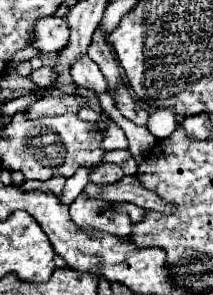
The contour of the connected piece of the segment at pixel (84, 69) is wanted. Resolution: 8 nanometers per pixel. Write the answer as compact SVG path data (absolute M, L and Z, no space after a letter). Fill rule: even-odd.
M89 56L79 58L79 60L71 66L71 74L73 74L73 80L77 82L77 86L91 88L95 94L107 92L107 82L105 82L101 70L97 68L97 64L95 64Z

